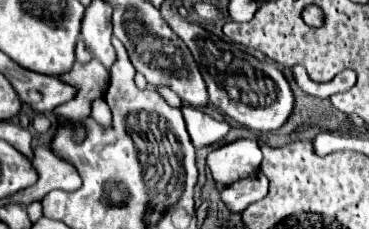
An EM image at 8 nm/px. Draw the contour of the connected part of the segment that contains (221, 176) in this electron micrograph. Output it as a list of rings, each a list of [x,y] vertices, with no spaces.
[[[236,140],[208,154],[208,168],[216,184],[228,186],[258,170],[262,152],[254,140]]]

